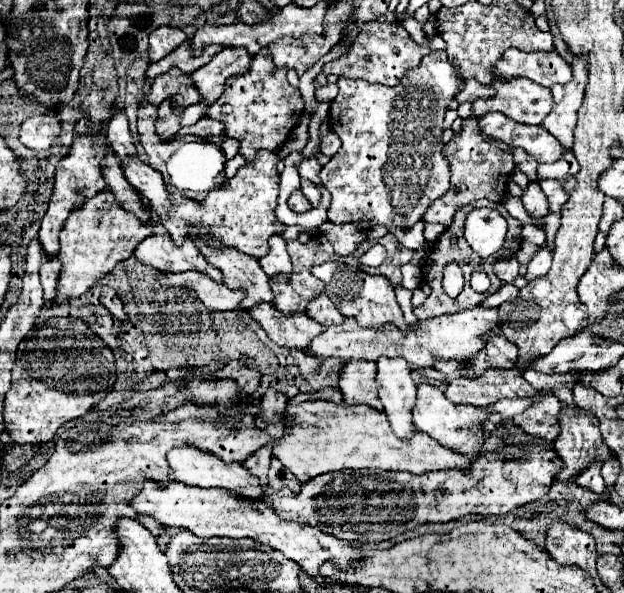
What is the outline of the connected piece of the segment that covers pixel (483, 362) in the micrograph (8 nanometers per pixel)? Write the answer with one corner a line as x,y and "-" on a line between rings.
497,332
485,334
485,340
487,340
485,348
463,362
465,366
463,376
479,378
489,368
501,368
501,370
513,368
515,358
517,358
515,344
511,344
507,338
503,338
503,334
497,334

